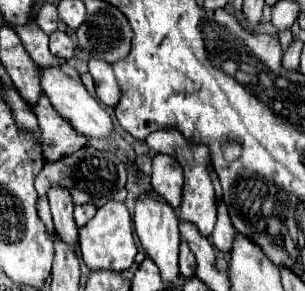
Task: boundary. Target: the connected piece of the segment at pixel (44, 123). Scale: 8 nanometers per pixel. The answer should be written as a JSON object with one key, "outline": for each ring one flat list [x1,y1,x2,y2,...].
{"outline":[[44,93,34,105,28,105,28,109,38,119,42,151,47,161,56,162,66,155,72,155,72,151,78,151,86,143,82,135,68,127,68,121,60,117]]}

